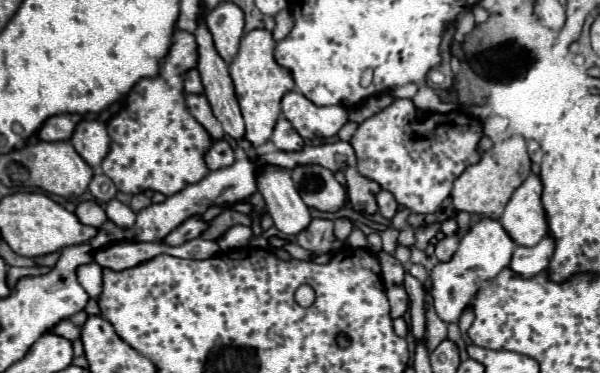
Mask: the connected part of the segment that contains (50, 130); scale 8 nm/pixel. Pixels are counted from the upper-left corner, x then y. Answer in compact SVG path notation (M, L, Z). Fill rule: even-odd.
M56 115L56 117L50 117L44 123L44 127L38 131L38 137L46 139L46 141L68 141L80 121L82 121L82 115Z

